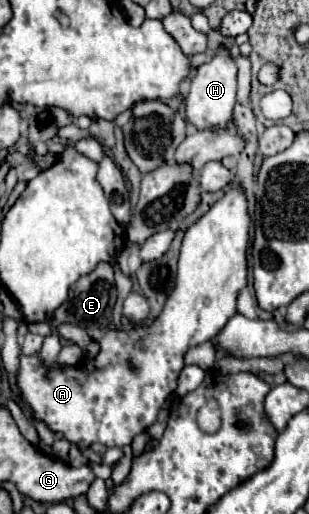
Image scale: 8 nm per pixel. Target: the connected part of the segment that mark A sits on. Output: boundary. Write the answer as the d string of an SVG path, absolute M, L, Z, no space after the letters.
M232 189L188 227L178 257L174 289L152 323L130 331L106 331L98 341L98 355L74 367L46 367L38 355L20 355L16 385L22 401L34 411L34 419L46 423L50 431L62 433L80 449L92 443L124 447L138 433L148 431L166 397L176 391L186 351L214 339L228 319L236 315L236 299L246 287L248 275L248 231L250 217L244 191Z

